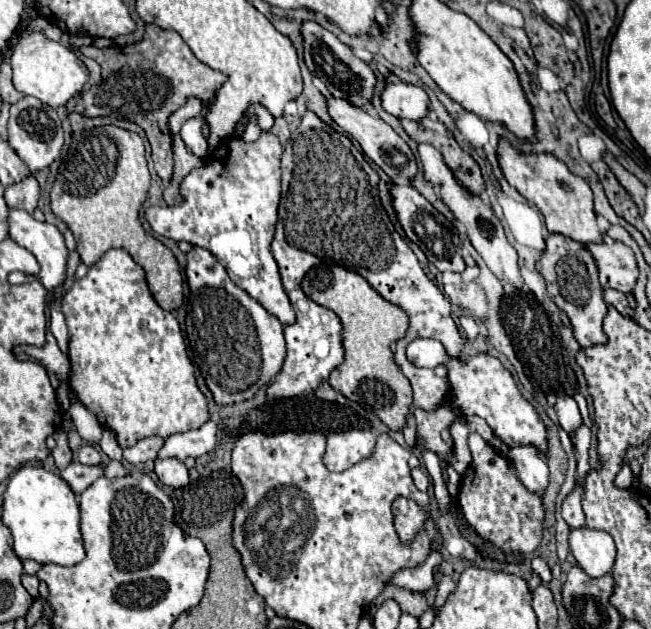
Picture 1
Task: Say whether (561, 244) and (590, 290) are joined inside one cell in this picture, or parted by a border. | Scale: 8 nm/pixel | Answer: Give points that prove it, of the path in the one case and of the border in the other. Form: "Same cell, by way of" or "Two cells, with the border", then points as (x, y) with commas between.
Same cell, by way of (575, 266)

